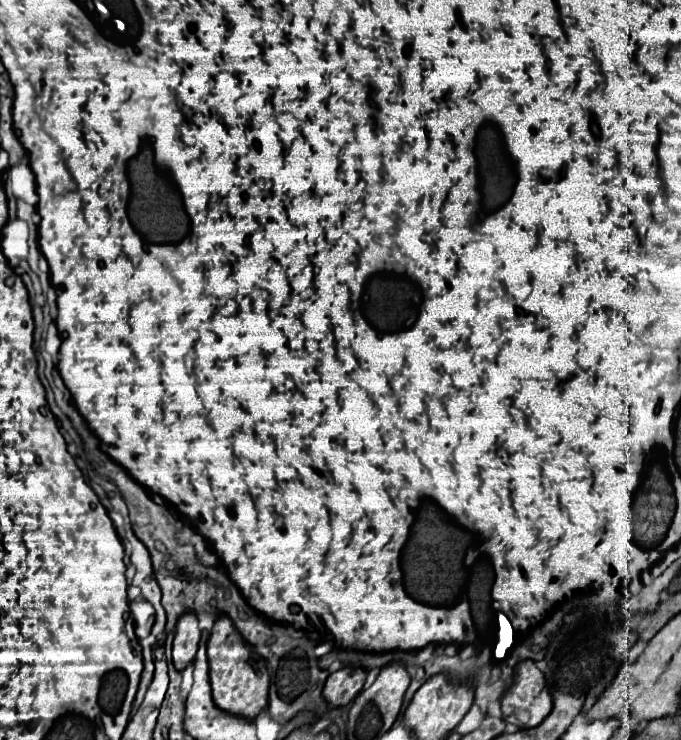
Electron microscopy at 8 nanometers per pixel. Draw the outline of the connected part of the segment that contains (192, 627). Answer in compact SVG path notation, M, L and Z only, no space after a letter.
M188 612L178 620L178 632L174 638L174 666L178 672L182 672L188 664L194 662L194 656L198 652L198 642L200 642L200 630L198 630L198 618Z

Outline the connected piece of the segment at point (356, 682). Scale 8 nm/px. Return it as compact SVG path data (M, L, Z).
M360 668L338 670L338 672L328 676L322 696L324 696L324 700L328 702L330 708L344 708L362 690L364 680L366 680L366 672L360 670Z

